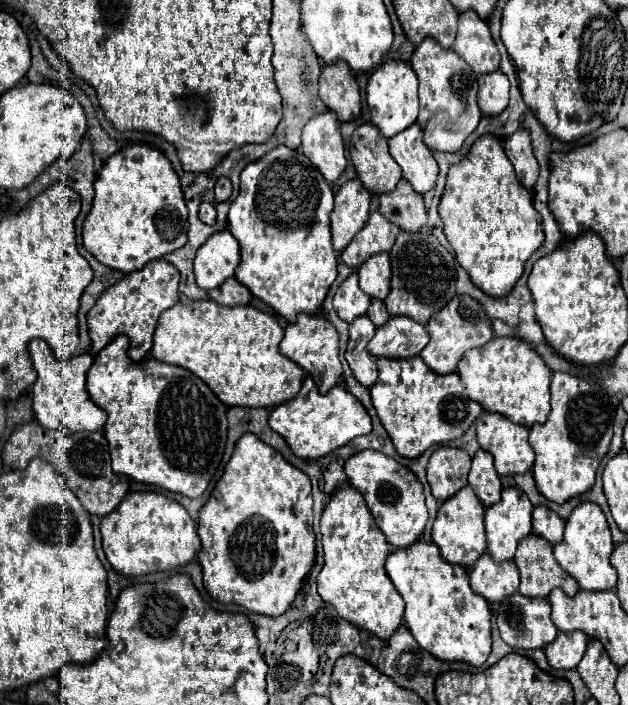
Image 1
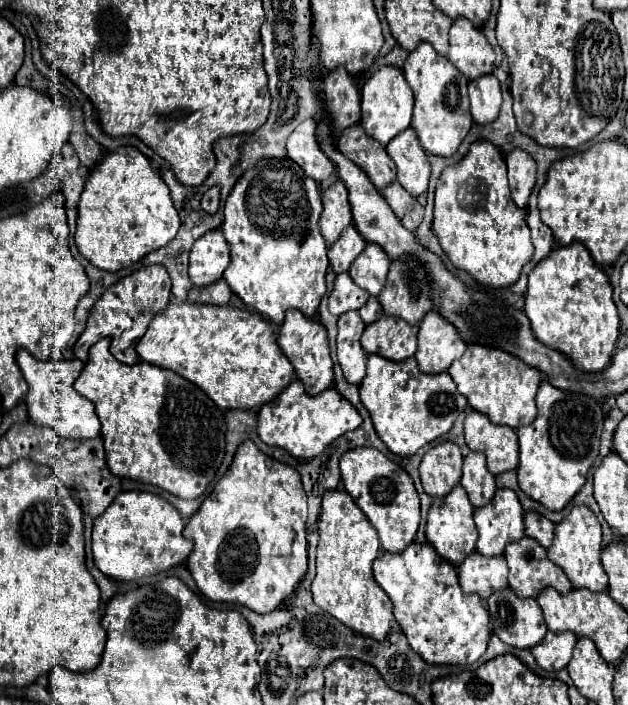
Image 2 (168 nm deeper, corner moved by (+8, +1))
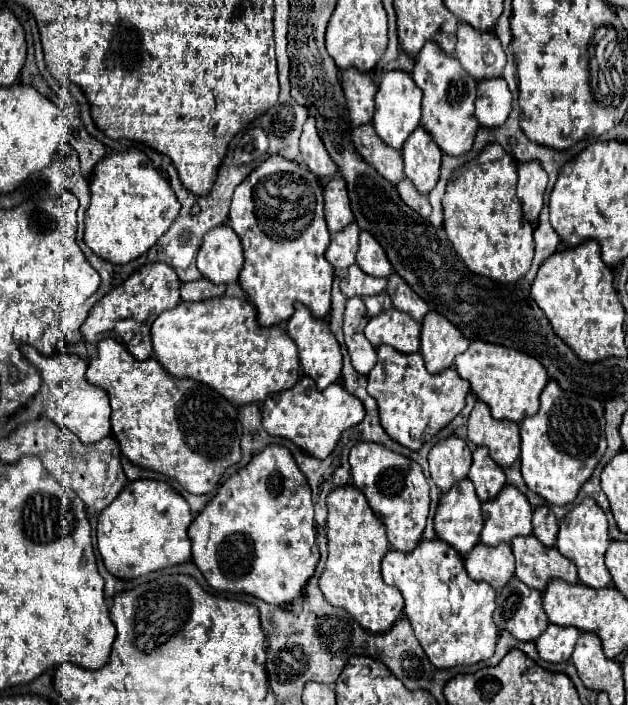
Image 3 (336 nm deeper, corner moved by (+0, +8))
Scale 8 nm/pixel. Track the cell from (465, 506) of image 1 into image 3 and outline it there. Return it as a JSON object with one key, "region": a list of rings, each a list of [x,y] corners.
{"region":[[[461,480],[445,496],[441,496],[435,514],[437,538],[451,544],[465,556],[477,542],[483,528],[481,502],[471,480]]]}

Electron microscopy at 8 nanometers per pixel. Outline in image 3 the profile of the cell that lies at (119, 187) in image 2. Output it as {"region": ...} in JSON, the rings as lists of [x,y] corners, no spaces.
{"region":[[[137,148],[105,156],[91,178],[91,204],[85,216],[85,244],[103,260],[127,264],[145,254],[173,224],[179,202],[167,180]]]}

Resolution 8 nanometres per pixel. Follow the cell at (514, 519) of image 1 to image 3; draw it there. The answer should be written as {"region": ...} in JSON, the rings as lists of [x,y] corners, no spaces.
{"region":[[[505,486],[497,498],[483,504],[483,542],[497,546],[499,542],[511,542],[515,536],[531,534],[531,514],[533,508],[527,498],[515,486]]]}

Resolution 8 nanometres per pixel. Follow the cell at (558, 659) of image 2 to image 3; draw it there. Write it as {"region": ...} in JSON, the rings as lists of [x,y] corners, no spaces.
{"region":[[[549,624],[545,632],[535,640],[539,656],[547,662],[567,662],[571,658],[573,646],[579,638],[579,630],[573,626]]]}

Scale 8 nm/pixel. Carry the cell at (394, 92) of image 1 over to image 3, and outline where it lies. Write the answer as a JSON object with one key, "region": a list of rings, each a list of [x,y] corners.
{"region":[[[401,70],[385,72],[379,82],[379,92],[375,96],[375,116],[373,116],[373,126],[379,138],[387,146],[401,150],[403,142],[419,126],[419,120],[421,120],[421,92],[417,84],[411,80],[411,74]]]}

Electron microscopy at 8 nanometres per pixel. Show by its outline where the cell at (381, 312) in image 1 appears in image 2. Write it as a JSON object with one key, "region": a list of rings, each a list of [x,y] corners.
{"region":[[[369,297],[369,301],[359,309],[359,315],[361,315],[363,323],[369,325],[369,323],[377,321],[383,315],[383,309],[381,309],[381,305],[379,305],[379,301],[375,297]]]}

